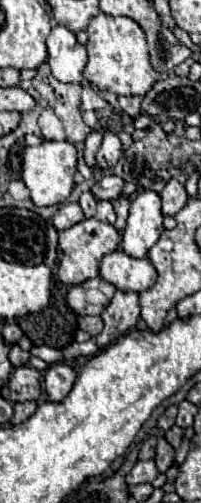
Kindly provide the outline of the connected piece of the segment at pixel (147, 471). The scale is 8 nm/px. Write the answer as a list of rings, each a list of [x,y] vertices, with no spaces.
[[[149,459],[149,461],[137,461],[135,467],[131,469],[131,473],[125,477],[127,485],[141,485],[141,483],[151,483],[155,477],[157,477],[157,467],[155,467],[155,461]]]

